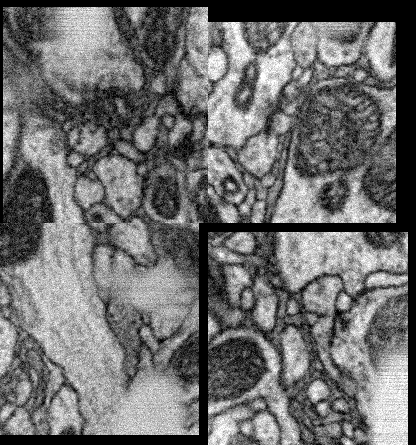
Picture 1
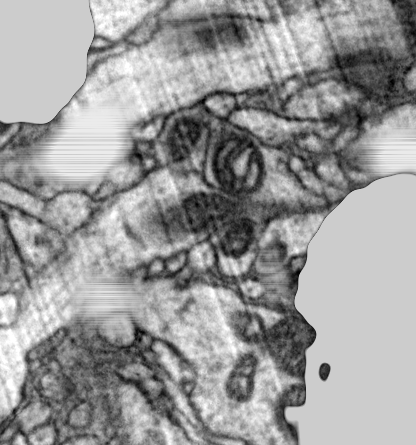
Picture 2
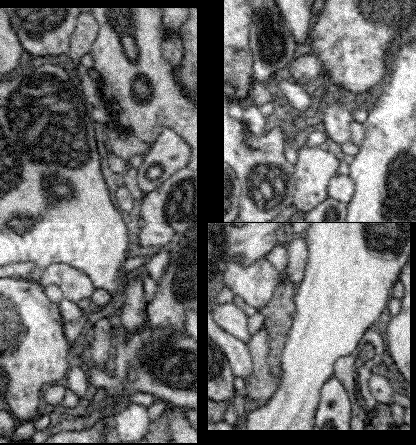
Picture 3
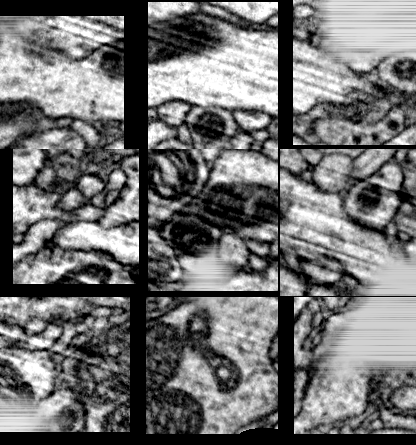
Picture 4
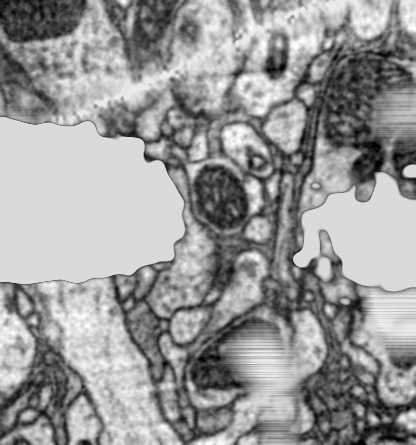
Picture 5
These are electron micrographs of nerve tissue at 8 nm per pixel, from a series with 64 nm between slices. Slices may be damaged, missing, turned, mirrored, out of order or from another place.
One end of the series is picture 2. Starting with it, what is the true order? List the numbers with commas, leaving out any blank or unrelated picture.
2, 4, 3, 1, 5

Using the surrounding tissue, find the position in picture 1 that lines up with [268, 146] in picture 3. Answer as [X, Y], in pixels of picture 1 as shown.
[166, 153]

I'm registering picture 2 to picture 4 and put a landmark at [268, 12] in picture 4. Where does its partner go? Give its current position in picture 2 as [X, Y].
[102, 32]

